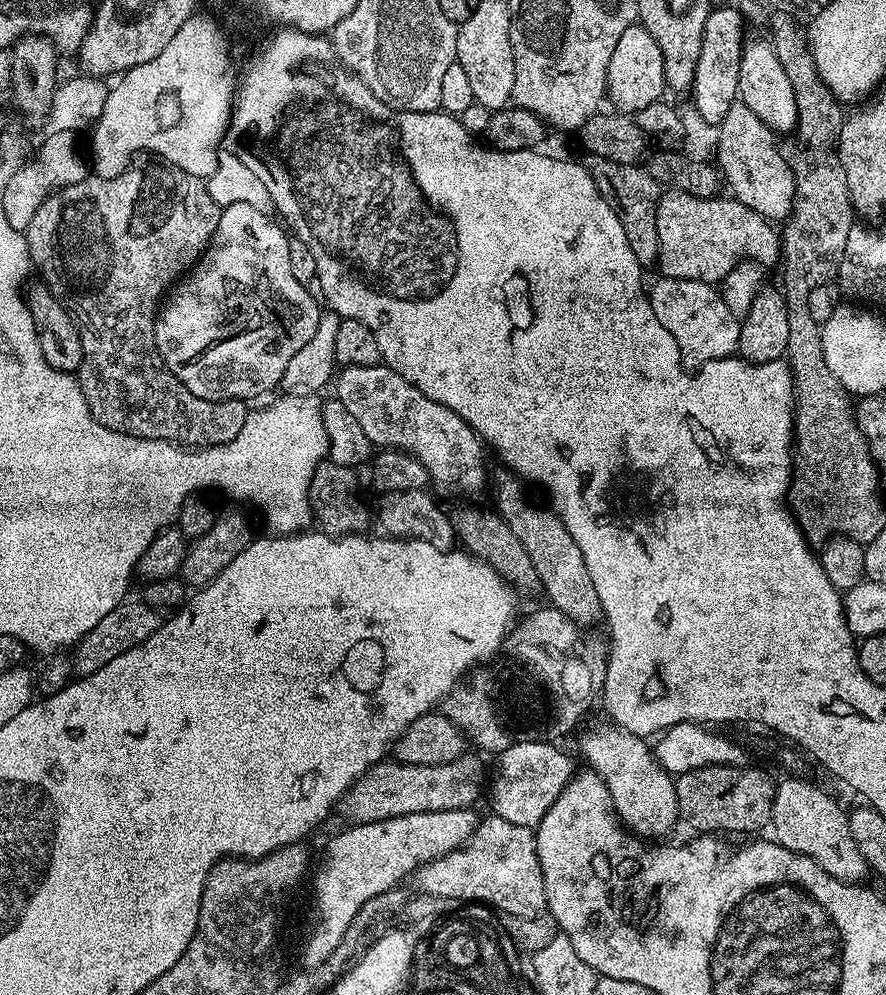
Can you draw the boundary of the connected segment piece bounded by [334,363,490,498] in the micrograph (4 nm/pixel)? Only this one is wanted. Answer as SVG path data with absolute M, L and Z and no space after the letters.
M383 363L374 366L350 366L341 367L334 380L335 399L346 406L346 410L354 416L358 426L362 426L366 438L380 450L395 450L398 452L409 452L422 466L426 466L428 479L433 485L441 484L444 488L449 488L452 492L461 492L461 497L472 498L475 492L485 491L486 481L489 479L489 469L484 469L485 445L482 443L475 430L464 421L454 410L426 398L422 390L418 390L402 374L398 374L393 368L385 366Z

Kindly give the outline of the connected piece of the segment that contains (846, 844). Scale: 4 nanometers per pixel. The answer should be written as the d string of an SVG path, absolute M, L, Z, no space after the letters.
M781 779L777 783L770 832L773 832L771 835L775 843L810 858L834 878L860 882L865 879L864 875L869 875L866 858L862 858L862 850L858 850L858 842L854 842L850 834L845 809L836 805L836 800L830 793L823 792L818 785L811 784L808 780Z

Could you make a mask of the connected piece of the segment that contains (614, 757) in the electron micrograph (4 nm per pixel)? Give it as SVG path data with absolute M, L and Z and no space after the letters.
M603 722L604 724L600 724L597 728L592 728L588 733L585 734L584 737L580 740L580 748L584 751L584 756L588 759L587 767L591 769L591 771L595 772L596 775L601 776L603 780L606 782L606 790L610 790L610 798L614 802L614 806L616 807L616 813L620 816L620 823L624 825L627 831L635 834L640 838L652 838L648 836L660 836L656 838L664 838L668 831L671 830L675 824L678 824L678 802L676 801L676 782L673 776L673 773L667 772L663 766L656 760L656 753L650 747L649 741L645 739L643 736L635 736L634 734L630 734L624 728L617 728L615 724L611 722Z

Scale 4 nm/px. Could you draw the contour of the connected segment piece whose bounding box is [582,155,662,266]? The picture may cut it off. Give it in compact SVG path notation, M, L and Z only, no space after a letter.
M589 155L583 157L582 163L594 178L598 190L608 199L614 214L618 214L618 222L622 222L622 230L626 230L626 239L630 242L630 250L634 250L634 258L638 258L642 266L655 265L658 258L656 207L662 195L660 181L639 163L610 162L606 158Z

